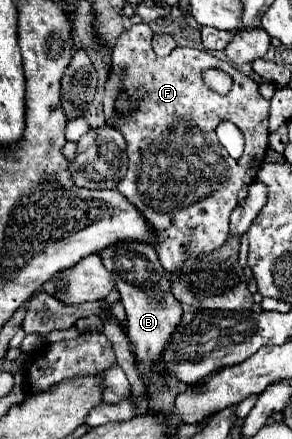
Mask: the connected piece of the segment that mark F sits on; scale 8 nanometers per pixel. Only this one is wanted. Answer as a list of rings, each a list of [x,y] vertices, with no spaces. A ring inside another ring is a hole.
[[[145,22],[133,24],[129,30],[123,30],[115,48],[113,48],[113,62],[111,72],[107,78],[107,90],[103,96],[103,110],[109,124],[113,124],[127,140],[127,156],[129,168],[125,178],[119,182],[117,190],[133,202],[139,212],[147,218],[157,234],[157,254],[163,268],[169,274],[175,274],[183,264],[185,258],[201,258],[203,254],[211,254],[217,250],[229,236],[229,214],[237,206],[237,194],[241,188],[255,182],[259,166],[265,162],[265,154],[269,148],[269,102],[259,94],[259,86],[253,78],[235,70],[229,62],[213,56],[209,50],[197,48],[175,48],[169,56],[161,58],[153,54],[151,48],[153,28]],[[205,68],[225,68],[225,72],[233,78],[233,88],[229,94],[219,96],[209,90],[201,82],[201,72]],[[123,88],[129,96],[139,100],[139,108],[129,114],[129,118],[119,118],[113,114],[113,98],[117,90]],[[229,120],[241,128],[245,136],[245,154],[239,160],[233,160],[225,148],[219,144],[215,136],[215,128],[219,122]]]

